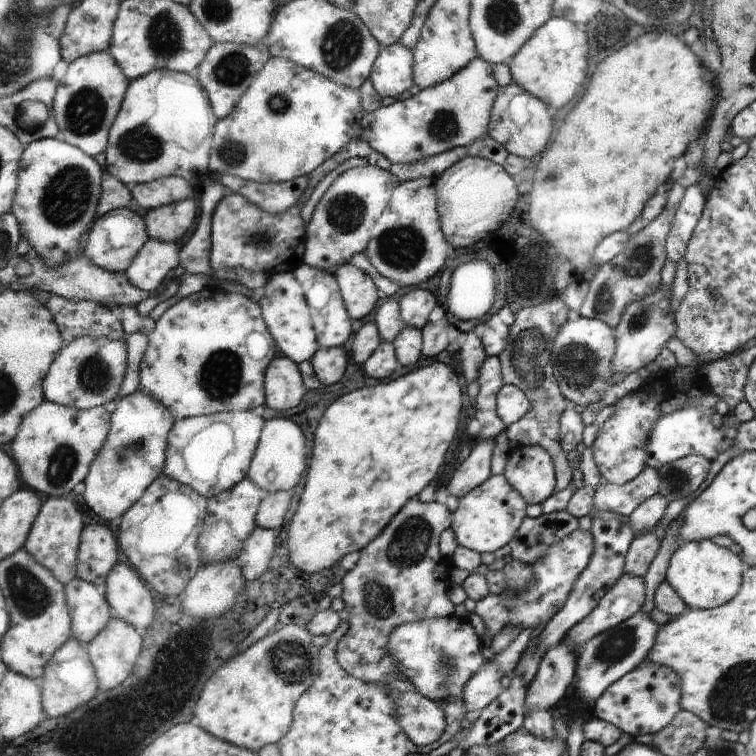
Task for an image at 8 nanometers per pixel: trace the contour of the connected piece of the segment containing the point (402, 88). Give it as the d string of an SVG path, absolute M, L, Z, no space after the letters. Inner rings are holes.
M401 42L385 48L373 68L371 82L381 98L405 98L415 84L415 52Z

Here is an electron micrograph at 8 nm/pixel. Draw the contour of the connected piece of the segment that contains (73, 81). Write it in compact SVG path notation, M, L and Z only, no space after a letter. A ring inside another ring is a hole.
M107 50L87 54L85 58L77 58L75 62L67 64L65 76L57 82L55 96L55 114L61 126L59 138L85 150L89 156L97 156L109 150L109 134L117 116L121 114L129 86L131 78L125 74L117 58L113 58L113 54Z

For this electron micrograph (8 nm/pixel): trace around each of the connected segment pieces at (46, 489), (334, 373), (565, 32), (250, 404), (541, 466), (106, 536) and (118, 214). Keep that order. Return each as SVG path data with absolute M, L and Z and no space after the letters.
M45 400L25 418L19 436L13 442L13 456L17 458L23 482L43 498L73 496L73 488L89 478L91 466L97 460L97 454L105 448L111 428L111 408L79 410Z
M321 348L311 362L323 386L331 386L345 376L349 366L349 356L345 348Z
M561 16L549 18L549 22L545 22L511 58L509 66L513 70L513 84L519 84L529 94L557 110L569 102L569 98L575 94L575 86L577 90L583 88L587 70L585 34Z
M205 288L193 294L157 322L141 362L141 388L161 400L177 420L203 414L257 410L267 404L265 374L279 356L265 314L257 298Z
M541 446L513 450L505 476L527 504L543 504L557 488L553 460Z
M89 524L81 538L81 556L79 556L79 578L89 580L105 590L109 574L117 566L119 544L113 532L103 524Z
M121 208L111 214L105 212L105 216L99 218L89 230L89 236L85 242L85 254L93 260L93 264L101 268L115 272L115 274L125 274L133 266L137 254L141 252L141 248L147 244L149 238L151 234L147 230L145 214L131 212L129 208Z

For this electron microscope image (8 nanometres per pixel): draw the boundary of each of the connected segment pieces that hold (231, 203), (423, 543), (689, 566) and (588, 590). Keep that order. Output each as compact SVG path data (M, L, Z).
M353 138L345 150L339 150L335 156L325 160L317 170L307 174L307 188L305 188L303 196L299 198L297 204L293 204L293 208L289 208L283 214L265 212L259 204L253 204L249 198L245 198L241 194L227 192L227 196L217 204L211 234L209 234L211 236L209 256L213 262L211 270L217 270L217 268L229 268L231 270L231 268L243 266L251 272L265 272L267 276L299 270L307 262L305 250L307 250L307 242L309 242L307 222L305 222L301 210L303 210L305 202L309 200L311 192L315 190L315 186L321 182L321 178L325 178L327 174L331 174L343 162L347 162L351 158L367 158L369 166L377 166L381 170L389 170L393 166L391 160L387 160L383 154L377 154L363 138Z
M413 498L389 524L389 530L359 552L357 566L345 576L343 602L351 614L347 634L339 644L337 660L351 676L389 690L395 702L395 720L409 738L421 748L435 744L447 730L447 718L431 698L423 696L417 686L405 680L401 668L389 652L393 630L407 622L455 616L455 604L449 598L451 568L455 562L441 554L441 538L453 526L453 512L441 502L423 502Z
M711 540L687 542L679 544L679 548L671 554L665 582L669 582L677 596L685 602L687 610L713 610L725 606L737 596L745 570L747 564L739 558L739 554L731 554L727 548L719 548Z
M593 508L589 518L591 518L589 532L593 534L593 542L595 542L595 552L593 552L593 558L591 558L589 566L577 578L577 586L573 588L573 592L571 592L569 600L565 602L565 606L545 624L545 628L541 628L541 634L537 638L539 644L535 648L531 648L531 650L527 648L523 652L521 660L515 666L515 672L511 676L509 688L503 690L503 694L495 702L491 702L489 708L483 710L483 716L473 724L473 728L469 728L469 734L465 734L463 740L459 740L455 748L469 750L473 746L495 746L495 744L503 742L505 738L509 738L513 732L517 732L523 726L527 688L535 680L535 674L539 670L539 664L541 664L545 652L549 648L555 648L577 622L587 618L587 614L591 614L591 610L595 610L595 606L607 594L607 590L611 590L613 584L617 584L617 580L625 574L623 572L625 554L627 554L627 548L629 548L629 544L633 540L631 530L629 530L629 516L621 516L617 512L605 512L605 510L595 510Z

